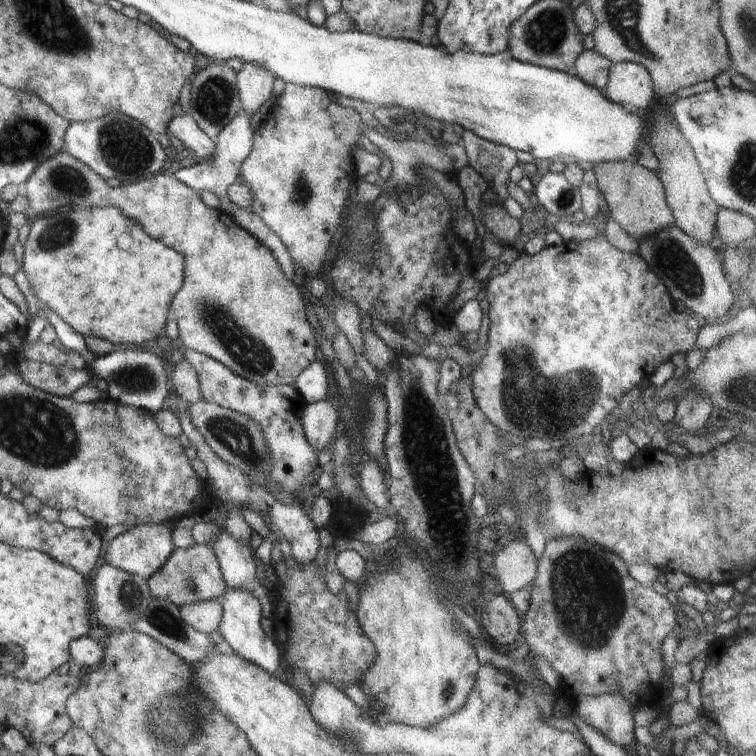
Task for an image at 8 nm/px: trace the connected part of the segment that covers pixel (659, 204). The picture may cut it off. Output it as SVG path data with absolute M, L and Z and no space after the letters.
M607 162L589 165L596 174L598 188L608 204L608 215L638 241L662 228L675 225L673 212L665 197L665 188L657 173L637 162Z

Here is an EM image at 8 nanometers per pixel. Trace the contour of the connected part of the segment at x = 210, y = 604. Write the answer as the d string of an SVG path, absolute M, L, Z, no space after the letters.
M221 599L182 605L180 612L186 624L207 635L218 630L223 615Z

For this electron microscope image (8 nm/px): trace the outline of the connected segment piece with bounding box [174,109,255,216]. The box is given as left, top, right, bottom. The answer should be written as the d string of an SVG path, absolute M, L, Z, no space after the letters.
M240 109L232 119L232 122L229 122L222 129L222 132L218 134L215 142L216 152L212 154L212 158L200 161L191 167L182 167L174 175L180 182L183 182L197 193L204 190L214 192L218 200L220 200L220 209L230 216L237 206L228 200L227 188L240 180L241 166L244 159L250 154L250 150L252 150L254 137L255 132L252 130L252 120L246 114L246 110Z

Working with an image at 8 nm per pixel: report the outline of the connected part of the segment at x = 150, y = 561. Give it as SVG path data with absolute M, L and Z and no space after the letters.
M141 523L134 527L117 531L110 535L110 544L106 550L104 558L108 564L124 570L124 572L139 576L141 579L147 579L158 572L164 562L168 560L168 556L175 550L174 542L172 542L172 529L174 524L146 524Z

